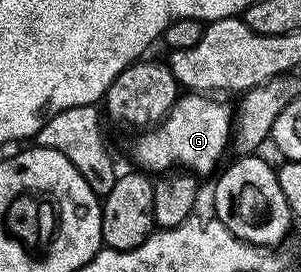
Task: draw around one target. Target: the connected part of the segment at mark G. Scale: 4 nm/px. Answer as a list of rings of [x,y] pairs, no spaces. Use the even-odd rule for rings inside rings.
[[[184,94],[177,98],[174,106],[166,113],[159,124],[153,124],[137,135],[140,137],[132,144],[132,156],[141,164],[137,165],[148,174],[153,174],[152,172],[168,174],[173,170],[183,170],[188,174],[212,171],[212,173],[215,173],[221,167],[220,159],[223,158],[224,151],[226,153],[229,151],[234,123],[233,109],[231,107],[227,108],[220,100],[223,99],[213,98],[208,94]]]

